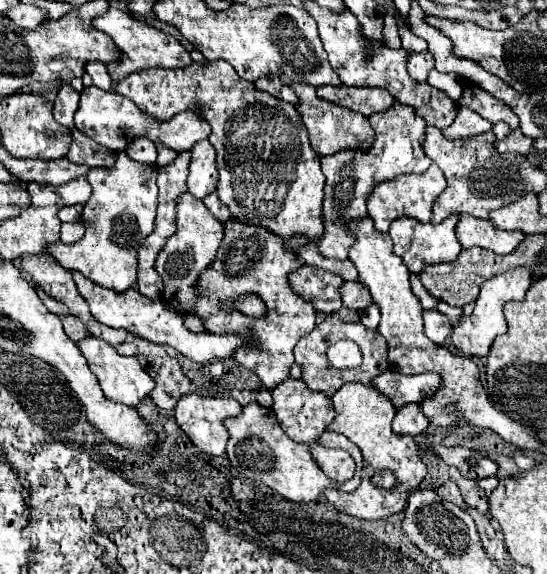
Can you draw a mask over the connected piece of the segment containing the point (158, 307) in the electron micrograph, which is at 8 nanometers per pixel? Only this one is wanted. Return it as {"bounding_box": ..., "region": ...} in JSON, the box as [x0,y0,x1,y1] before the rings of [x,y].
{"bounding_box":[72,271,242,363],"region":[[[72,271],[74,283],[80,291],[80,295],[84,297],[84,301],[90,307],[90,313],[104,325],[108,327],[122,327],[134,335],[140,335],[152,343],[168,343],[172,345],[178,353],[186,355],[188,359],[196,361],[196,363],[208,363],[210,359],[218,357],[218,359],[228,359],[234,349],[238,349],[242,345],[240,337],[236,335],[212,335],[212,333],[192,333],[184,327],[180,315],[166,303],[154,303],[148,297],[140,295],[136,289],[128,289],[128,291],[112,291],[106,287],[96,287],[96,283],[92,283],[90,279],[84,279],[84,275],[80,275],[78,271]]]}

